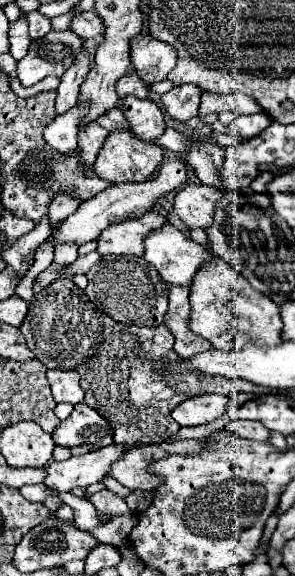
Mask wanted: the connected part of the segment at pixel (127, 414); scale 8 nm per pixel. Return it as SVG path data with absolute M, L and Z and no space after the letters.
M60 277L50 287L38 291L30 303L28 303L28 315L20 327L20 331L26 337L28 347L40 359L48 369L72 369L80 375L80 385L84 389L84 403L92 409L96 409L112 427L116 445L124 445L126 449L134 449L140 445L152 445L162 443L168 437L172 437L180 425L170 417L172 409L178 407L184 399L206 395L206 393L218 393L218 395L232 395L236 391L264 391L264 387L250 385L246 381L236 379L224 379L224 377L210 377L210 375L196 375L196 373L182 373L182 375L162 374L162 365L168 361L180 359L172 349L174 337L164 327L136 327L136 325L120 325L112 321L104 311L100 311L92 301L86 297L86 293L76 287L76 283L70 277Z

